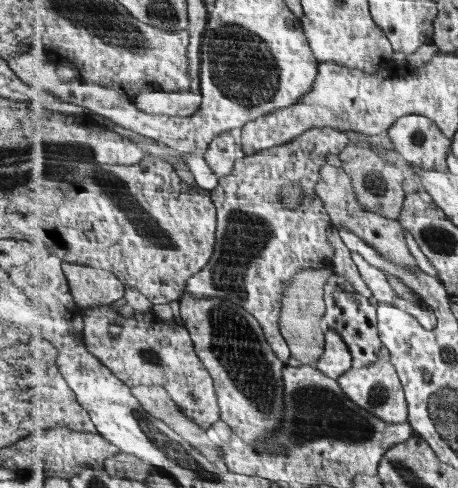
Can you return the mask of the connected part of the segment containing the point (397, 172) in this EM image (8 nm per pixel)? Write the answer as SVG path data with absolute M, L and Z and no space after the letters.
M350 143L341 152L340 159L343 161L342 167L353 178L353 189L357 191L357 199L361 201L361 204L365 205L365 209L398 220L406 198L406 194L403 192L403 182L407 177L405 172L393 165L389 159L375 153L369 146Z

